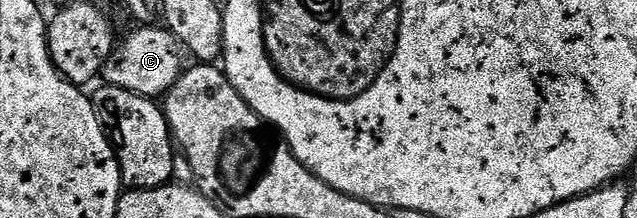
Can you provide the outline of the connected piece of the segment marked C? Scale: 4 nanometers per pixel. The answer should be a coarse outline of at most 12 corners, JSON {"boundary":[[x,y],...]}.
{"boundary":[[162,25],[122,39],[102,81],[162,99],[185,69]]}

